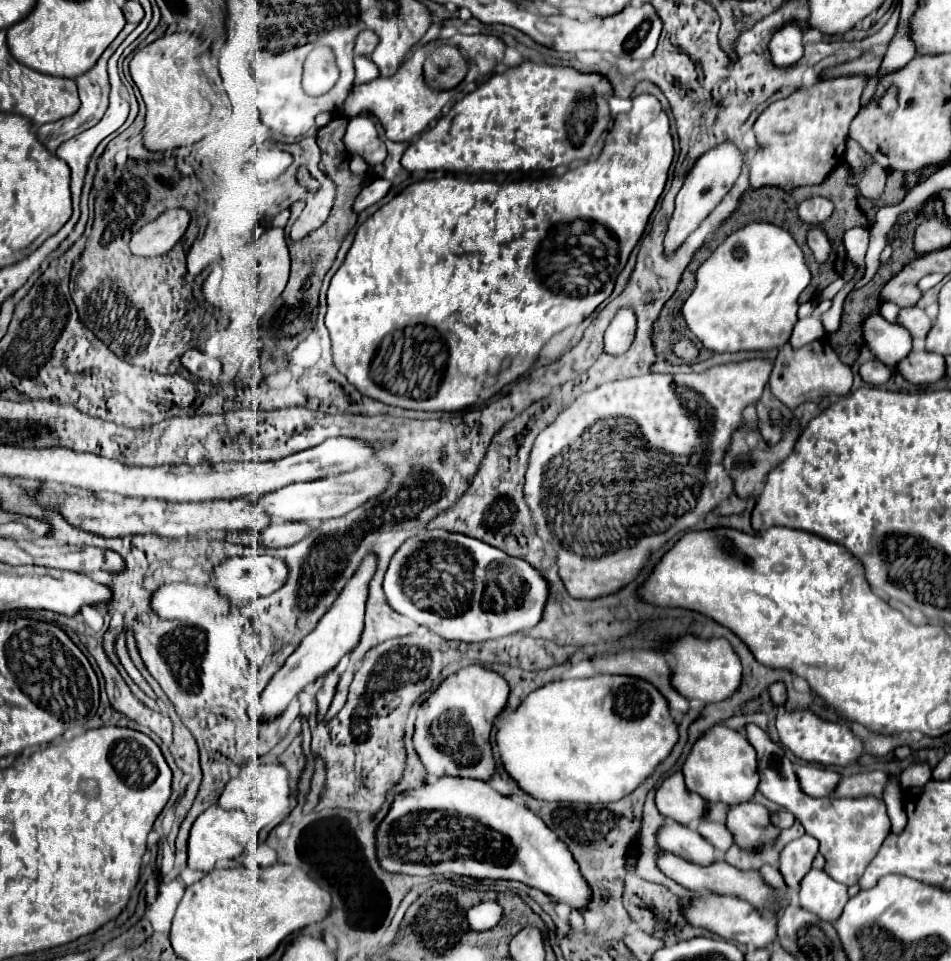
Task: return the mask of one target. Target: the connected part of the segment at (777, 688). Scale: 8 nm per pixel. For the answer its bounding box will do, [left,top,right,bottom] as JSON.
[768,682,786,706]

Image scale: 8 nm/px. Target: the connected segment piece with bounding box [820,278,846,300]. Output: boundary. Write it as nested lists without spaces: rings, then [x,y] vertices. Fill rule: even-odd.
[[[838,278],[836,282],[832,282],[830,286],[826,286],[826,288],[820,292],[820,300],[830,300],[830,298],[834,298],[834,296],[840,292],[840,288],[842,288],[844,284],[846,284],[844,278]]]

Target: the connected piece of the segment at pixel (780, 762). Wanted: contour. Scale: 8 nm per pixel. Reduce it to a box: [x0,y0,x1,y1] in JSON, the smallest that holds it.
[746,724,890,886]

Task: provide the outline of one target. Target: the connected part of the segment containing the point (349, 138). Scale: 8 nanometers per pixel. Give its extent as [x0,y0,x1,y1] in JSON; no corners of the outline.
[344,116,387,166]

